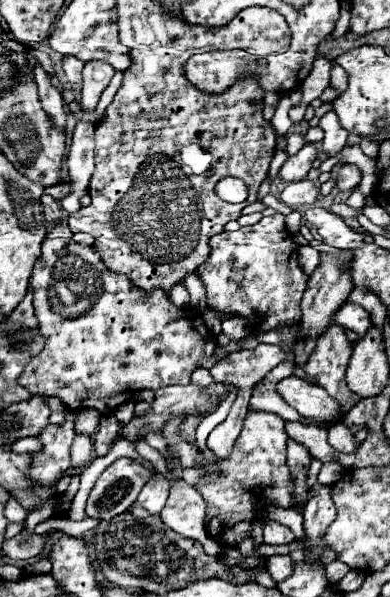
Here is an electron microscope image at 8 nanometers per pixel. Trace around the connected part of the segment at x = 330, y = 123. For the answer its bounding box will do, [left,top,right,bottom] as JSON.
[319,112,349,156]

